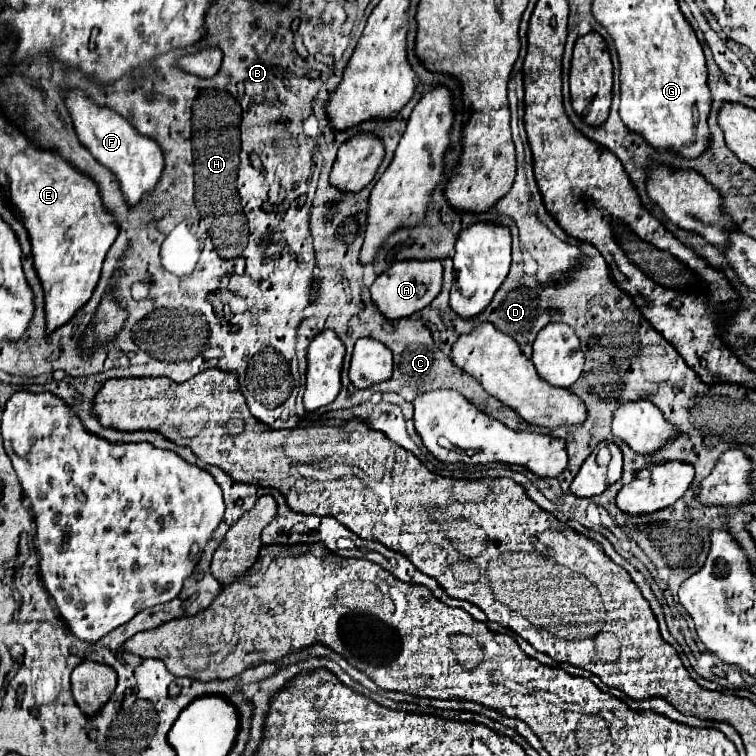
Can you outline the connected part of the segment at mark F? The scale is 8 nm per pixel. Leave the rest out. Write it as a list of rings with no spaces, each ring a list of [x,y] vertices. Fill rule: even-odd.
[[[73,91],[67,95],[67,107],[73,117],[73,125],[75,125],[79,141],[91,151],[91,155],[101,165],[105,165],[117,177],[127,205],[135,207],[145,199],[145,195],[153,193],[153,189],[157,187],[157,183],[161,179],[163,167],[165,167],[163,151],[161,151],[159,143],[137,133],[115,111],[111,111],[107,107],[93,105],[81,91]]]

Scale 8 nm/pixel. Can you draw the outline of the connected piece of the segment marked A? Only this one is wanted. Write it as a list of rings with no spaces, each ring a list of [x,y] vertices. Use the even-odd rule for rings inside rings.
[[[439,259],[399,261],[375,279],[375,283],[371,285],[371,299],[387,319],[407,317],[427,307],[437,297],[437,293],[441,291],[441,277],[443,277],[443,265]]]

